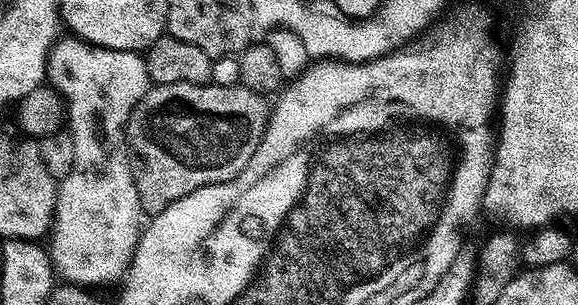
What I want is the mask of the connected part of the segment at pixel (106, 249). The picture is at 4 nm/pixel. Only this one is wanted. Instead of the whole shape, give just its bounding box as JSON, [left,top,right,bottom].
[47,38,152,286]

